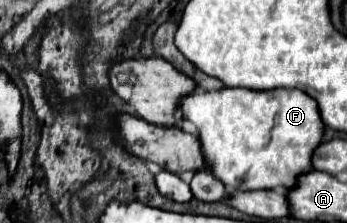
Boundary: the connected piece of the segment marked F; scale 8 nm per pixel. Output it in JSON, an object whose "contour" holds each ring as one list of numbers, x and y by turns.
{"contour":[[221,88,221,90,193,90,179,98,177,112,197,126,197,138,201,142,201,152,205,168,229,186,229,190,269,190,269,188,291,188,297,174,311,168,311,152,323,138,323,122,317,114,317,102,295,88,281,90,241,90,241,88]]}

